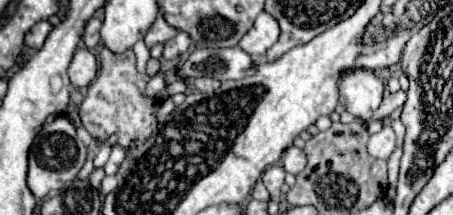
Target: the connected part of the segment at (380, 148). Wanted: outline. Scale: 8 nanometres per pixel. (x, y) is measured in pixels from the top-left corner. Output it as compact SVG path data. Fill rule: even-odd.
M387 121L385 127L379 133L371 135L367 151L369 151L369 155L373 155L377 159L389 159L393 149L395 149L395 133L393 133L389 121Z

